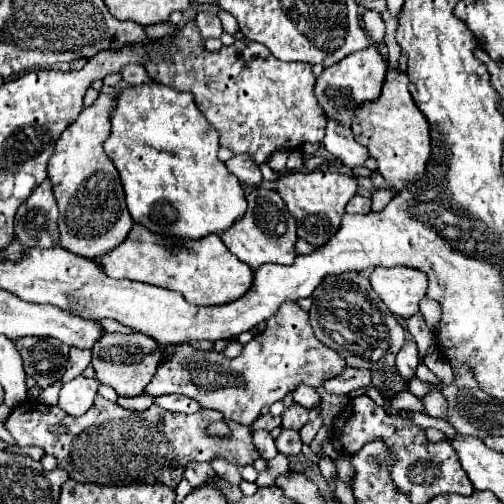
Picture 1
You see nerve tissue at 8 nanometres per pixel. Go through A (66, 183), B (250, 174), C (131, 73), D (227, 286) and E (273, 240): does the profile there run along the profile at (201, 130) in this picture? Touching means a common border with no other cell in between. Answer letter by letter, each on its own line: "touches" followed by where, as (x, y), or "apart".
A: touches (115, 166)
B: touches (234, 175)
C: touches (142, 83)
D: touches (175, 235)
E: touches (241, 216)

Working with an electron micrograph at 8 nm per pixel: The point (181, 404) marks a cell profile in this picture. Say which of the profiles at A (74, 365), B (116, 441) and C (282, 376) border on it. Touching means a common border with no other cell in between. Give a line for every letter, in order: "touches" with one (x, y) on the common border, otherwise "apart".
A: apart
B: touches (174, 411)
C: touches (183, 395)

